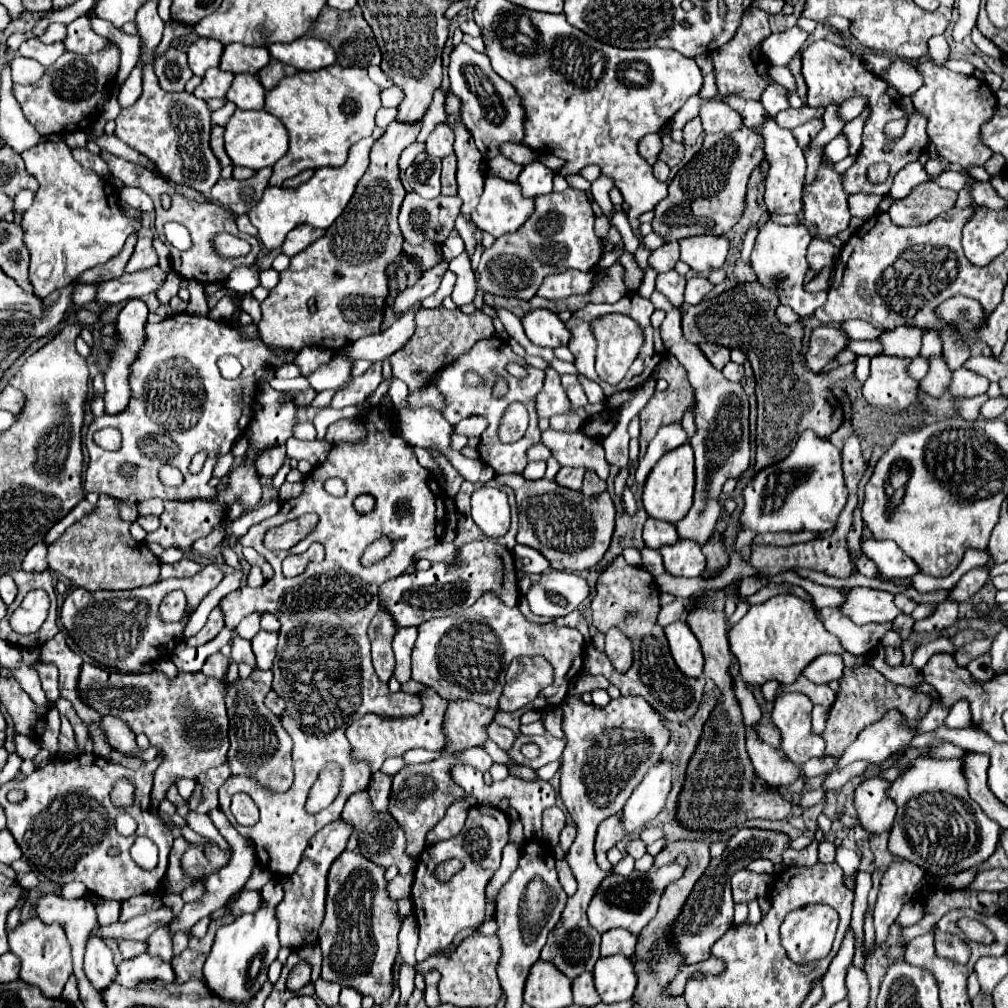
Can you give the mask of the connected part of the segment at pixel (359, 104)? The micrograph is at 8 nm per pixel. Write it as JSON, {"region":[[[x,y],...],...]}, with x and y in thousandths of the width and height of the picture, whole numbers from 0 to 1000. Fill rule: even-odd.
{"region":[[[328,64],[311,72],[297,70],[291,76],[283,76],[273,88],[265,90],[263,94],[263,110],[277,116],[283,128],[287,130],[287,150],[281,158],[277,158],[271,166],[271,174],[267,184],[279,186],[283,178],[297,174],[303,168],[314,168],[314,166],[338,166],[344,160],[344,152],[348,144],[352,144],[356,138],[366,136],[372,128],[372,112],[378,106],[376,98],[376,86],[368,82],[362,68],[344,68],[338,64]]]}

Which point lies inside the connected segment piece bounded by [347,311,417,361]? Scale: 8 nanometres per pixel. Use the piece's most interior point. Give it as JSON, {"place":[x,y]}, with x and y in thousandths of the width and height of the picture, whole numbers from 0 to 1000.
{"place":[377,343]}

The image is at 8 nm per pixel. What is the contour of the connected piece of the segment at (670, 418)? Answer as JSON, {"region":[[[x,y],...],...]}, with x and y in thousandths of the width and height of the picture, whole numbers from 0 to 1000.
{"region":[[[660,352],[656,362],[652,364],[652,374],[660,376],[664,384],[656,390],[650,390],[648,396],[642,400],[642,404],[634,410],[636,414],[636,445],[634,445],[634,455],[638,455],[640,445],[644,438],[650,434],[652,426],[660,420],[674,418],[684,402],[689,402],[688,394],[688,384],[682,378],[682,368],[674,358],[666,352]]]}

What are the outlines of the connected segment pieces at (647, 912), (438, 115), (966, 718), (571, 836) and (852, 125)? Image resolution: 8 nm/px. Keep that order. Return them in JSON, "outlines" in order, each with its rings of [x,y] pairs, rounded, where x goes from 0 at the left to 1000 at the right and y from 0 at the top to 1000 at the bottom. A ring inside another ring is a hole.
{"outlines":[[[[674,848],[670,854],[654,860],[654,862],[644,862],[642,866],[634,866],[634,864],[626,864],[626,868],[618,870],[618,868],[606,868],[606,872],[598,872],[598,876],[594,878],[586,898],[584,898],[584,916],[590,918],[590,922],[594,926],[600,926],[604,922],[610,920],[602,920],[602,918],[626,918],[626,920],[616,920],[616,922],[624,922],[626,926],[634,928],[636,922],[652,908],[652,900],[654,900],[654,892],[658,888],[658,882],[672,874],[680,862],[684,858],[684,852],[680,848]],[[600,918],[600,920],[596,920]],[[630,918],[630,920],[628,920]],[[638,918],[638,920],[632,920]]],[[[436,86],[430,92],[430,100],[428,100],[424,112],[420,114],[420,122],[430,122],[430,128],[436,122],[445,122],[445,116],[443,116],[443,110],[441,110],[441,96],[443,96],[443,90],[439,90]]],[[[949,695],[945,699],[945,703],[941,705],[939,713],[938,713],[938,719],[939,721],[945,721],[945,723],[957,723],[963,719],[963,703],[961,703],[961,697],[959,695]]],[[[561,818],[561,822],[557,824],[557,840],[559,840],[559,844],[564,844],[564,840],[566,840],[566,836],[570,834],[570,828],[572,828],[572,822],[570,822],[570,818]]],[[[856,108],[854,114],[850,114],[846,120],[842,120],[838,124],[838,128],[836,128],[836,132],[840,134],[842,144],[844,144],[844,148],[842,148],[844,154],[848,154],[852,150],[852,146],[854,146],[854,132],[856,132],[856,124],[860,120],[860,112],[862,112],[862,108]]]]}

